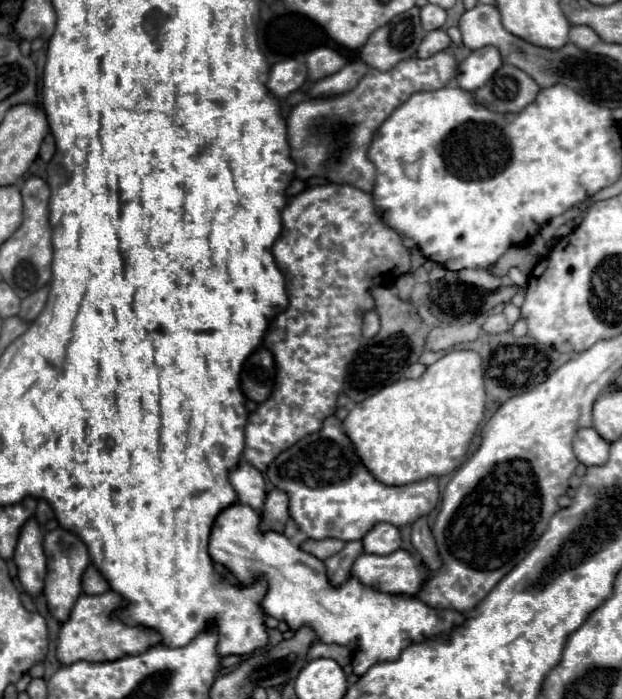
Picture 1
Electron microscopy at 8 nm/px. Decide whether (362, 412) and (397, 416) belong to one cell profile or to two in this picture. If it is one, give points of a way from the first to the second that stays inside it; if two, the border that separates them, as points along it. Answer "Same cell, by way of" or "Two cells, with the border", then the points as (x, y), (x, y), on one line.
Same cell, by way of (379, 415)

